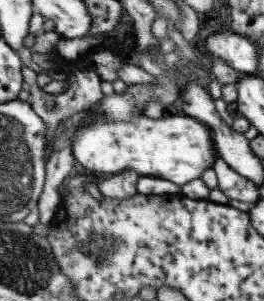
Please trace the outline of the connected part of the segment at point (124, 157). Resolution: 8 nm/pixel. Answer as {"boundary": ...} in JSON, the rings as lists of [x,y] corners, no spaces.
{"boundary":[[[143,115],[128,121],[94,119],[82,125],[72,141],[72,155],[82,170],[94,173],[119,174],[133,169],[138,175],[164,179],[179,187],[200,179],[203,171],[213,167],[217,153],[212,132],[199,121],[185,116],[151,119]]]}

